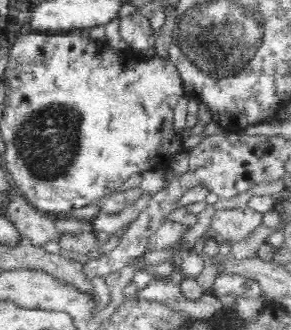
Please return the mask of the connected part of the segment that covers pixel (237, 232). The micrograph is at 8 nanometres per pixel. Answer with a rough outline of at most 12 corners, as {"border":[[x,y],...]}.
{"border":[[227,209],[213,217],[223,241],[245,240],[264,217],[253,209]]}

